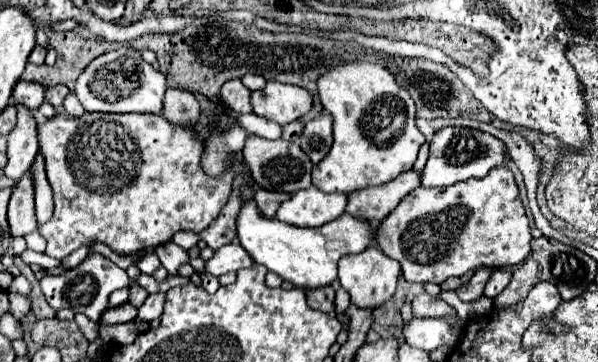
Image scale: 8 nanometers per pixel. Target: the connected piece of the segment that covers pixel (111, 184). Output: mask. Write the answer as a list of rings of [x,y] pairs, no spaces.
[[[85,112],[81,118],[73,118],[67,114],[57,114],[49,122],[39,126],[39,146],[45,156],[45,170],[47,170],[47,180],[53,188],[53,200],[55,200],[55,212],[53,218],[45,224],[39,226],[39,234],[47,240],[47,256],[63,260],[71,252],[75,252],[81,246],[91,246],[93,242],[103,242],[107,244],[113,252],[117,254],[133,254],[137,250],[145,250],[149,246],[157,248],[161,244],[171,242],[173,234],[179,230],[191,230],[195,234],[201,234],[221,212],[225,206],[229,194],[231,194],[231,184],[233,184],[233,174],[225,170],[225,174],[211,176],[203,170],[201,156],[205,150],[205,142],[197,138],[197,128],[195,124],[185,126],[185,124],[173,124],[169,122],[163,114],[103,114],[103,112]]]

